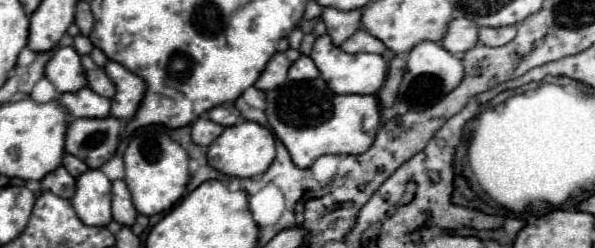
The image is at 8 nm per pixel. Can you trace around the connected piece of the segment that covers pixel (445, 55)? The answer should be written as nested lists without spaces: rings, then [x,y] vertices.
[[[424,40],[418,46],[414,46],[414,50],[410,50],[408,54],[408,66],[400,84],[398,98],[404,100],[412,110],[426,110],[434,106],[438,100],[442,100],[446,94],[450,94],[450,90],[454,90],[462,82],[462,78],[464,78],[462,60],[452,56],[442,44]]]

